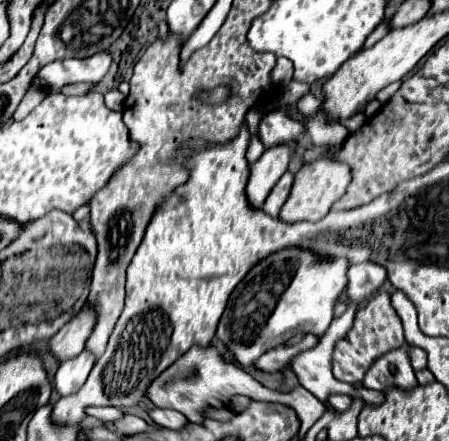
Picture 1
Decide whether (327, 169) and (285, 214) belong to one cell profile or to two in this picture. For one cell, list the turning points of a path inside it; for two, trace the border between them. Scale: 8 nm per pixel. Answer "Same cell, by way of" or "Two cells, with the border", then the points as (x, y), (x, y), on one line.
Same cell, by way of (314, 200)

